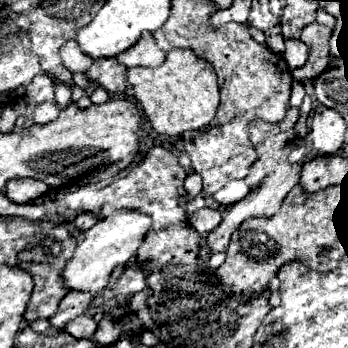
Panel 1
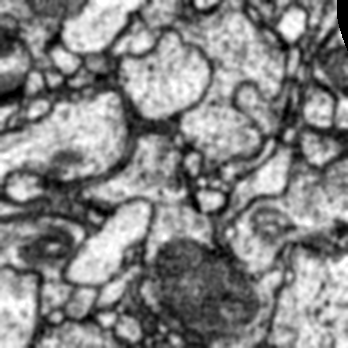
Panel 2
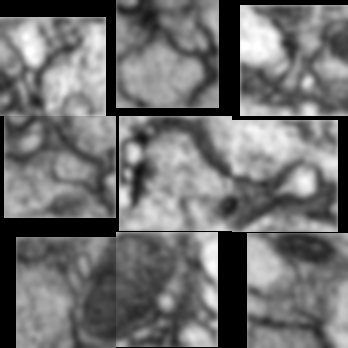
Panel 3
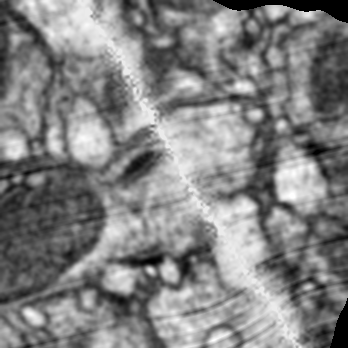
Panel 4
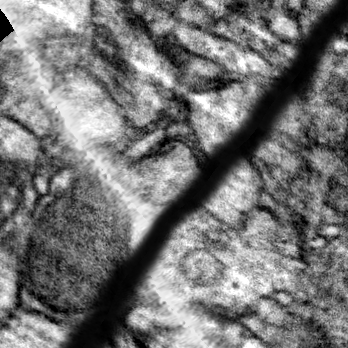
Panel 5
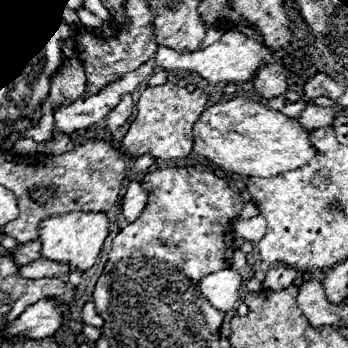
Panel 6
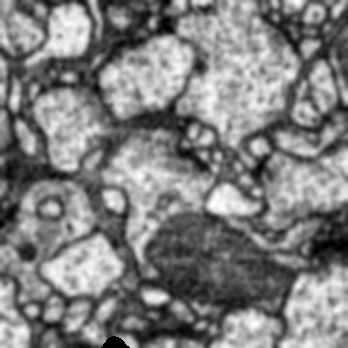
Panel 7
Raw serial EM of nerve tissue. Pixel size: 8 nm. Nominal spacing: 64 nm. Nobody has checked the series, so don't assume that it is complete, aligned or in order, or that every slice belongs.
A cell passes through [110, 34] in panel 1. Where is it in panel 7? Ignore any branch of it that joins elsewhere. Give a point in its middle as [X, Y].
[70, 27]

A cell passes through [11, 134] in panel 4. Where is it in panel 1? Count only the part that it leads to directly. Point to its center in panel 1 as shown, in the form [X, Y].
[107, 335]

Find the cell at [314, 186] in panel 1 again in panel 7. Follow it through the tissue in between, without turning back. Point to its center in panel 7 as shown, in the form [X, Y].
[302, 113]

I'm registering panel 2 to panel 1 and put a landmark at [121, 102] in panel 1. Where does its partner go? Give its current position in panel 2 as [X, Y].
[112, 94]

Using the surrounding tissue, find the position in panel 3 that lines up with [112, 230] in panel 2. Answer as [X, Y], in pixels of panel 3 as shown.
[226, 226]

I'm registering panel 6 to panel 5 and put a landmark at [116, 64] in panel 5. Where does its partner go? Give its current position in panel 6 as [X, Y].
[62, 194]

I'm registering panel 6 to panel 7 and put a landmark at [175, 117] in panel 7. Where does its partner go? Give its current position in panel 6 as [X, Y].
[241, 189]

